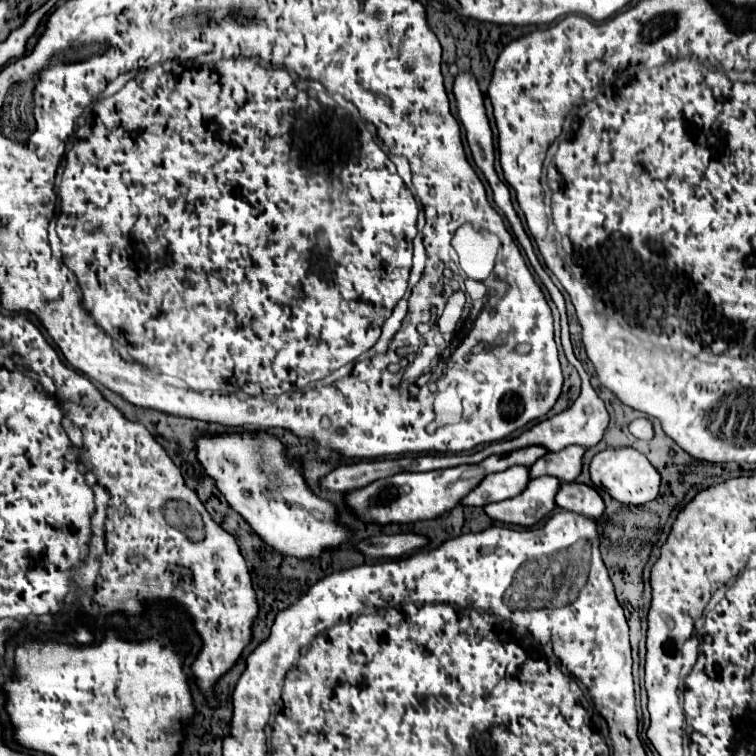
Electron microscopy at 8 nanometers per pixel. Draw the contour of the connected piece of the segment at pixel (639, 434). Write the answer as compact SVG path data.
M638 418L638 420L630 422L628 430L630 430L630 434L636 436L638 440L652 440L652 438L654 438L652 424L650 424L650 420L646 420L646 418Z

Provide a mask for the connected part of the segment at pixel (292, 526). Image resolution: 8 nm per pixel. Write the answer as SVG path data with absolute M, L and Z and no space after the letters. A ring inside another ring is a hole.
M222 434L222 436L202 436L196 440L198 460L204 466L204 472L216 480L218 490L226 496L232 510L236 510L272 548L282 554L296 558L320 556L324 550L336 548L346 542L352 534L348 528L336 524L336 510L330 502L314 496L302 478L302 472L290 466L284 456L284 444L270 434Z

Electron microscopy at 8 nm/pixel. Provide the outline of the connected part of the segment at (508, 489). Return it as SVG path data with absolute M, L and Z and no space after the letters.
M514 466L506 472L488 474L466 498L460 500L462 506L486 506L492 502L508 500L518 496L528 484L528 470L526 466Z

